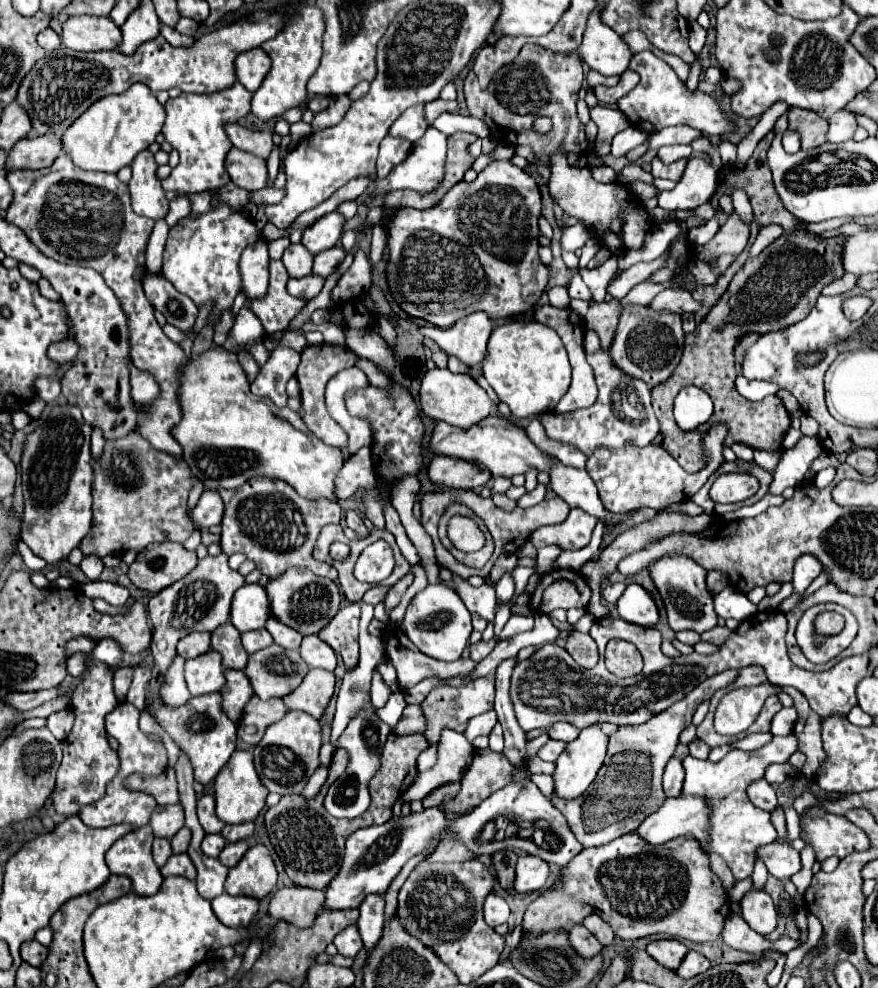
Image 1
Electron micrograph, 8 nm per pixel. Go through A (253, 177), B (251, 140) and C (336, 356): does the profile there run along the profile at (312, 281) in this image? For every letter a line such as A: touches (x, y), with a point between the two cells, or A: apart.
A: apart
B: apart
C: apart

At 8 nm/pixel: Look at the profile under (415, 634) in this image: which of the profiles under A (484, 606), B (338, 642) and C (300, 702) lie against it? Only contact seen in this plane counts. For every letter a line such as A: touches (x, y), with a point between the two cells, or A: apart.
A: touches (462, 600)
B: apart
C: apart

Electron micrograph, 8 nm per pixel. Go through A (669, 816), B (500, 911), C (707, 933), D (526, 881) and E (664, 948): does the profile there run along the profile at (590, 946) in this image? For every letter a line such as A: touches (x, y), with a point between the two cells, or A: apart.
A: apart
B: apart
C: touches (574, 925)
D: apart
E: apart

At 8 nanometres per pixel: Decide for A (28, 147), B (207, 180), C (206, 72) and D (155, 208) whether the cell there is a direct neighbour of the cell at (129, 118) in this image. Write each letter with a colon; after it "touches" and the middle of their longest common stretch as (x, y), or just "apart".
A: touches (61, 144)
B: touches (165, 118)
C: touches (107, 95)
D: touches (136, 155)

